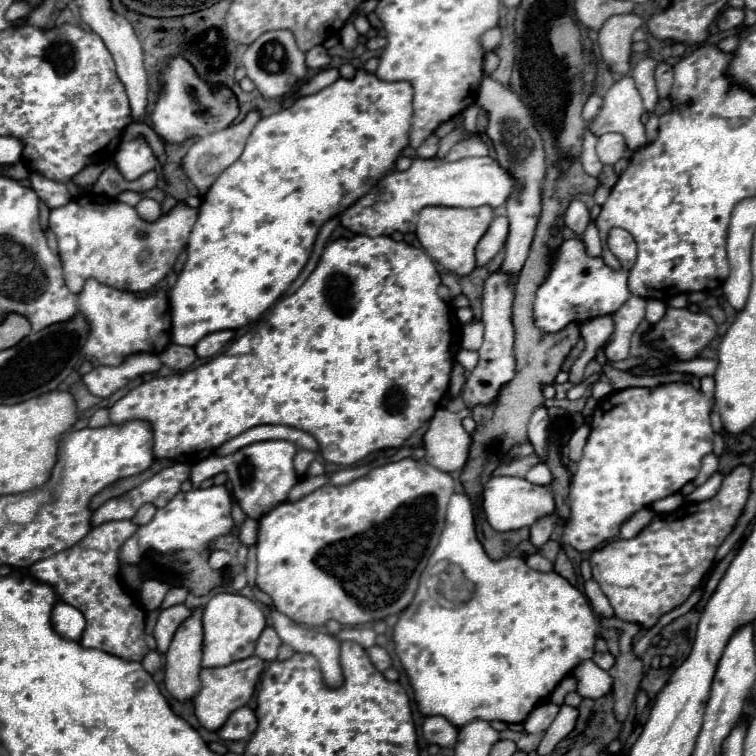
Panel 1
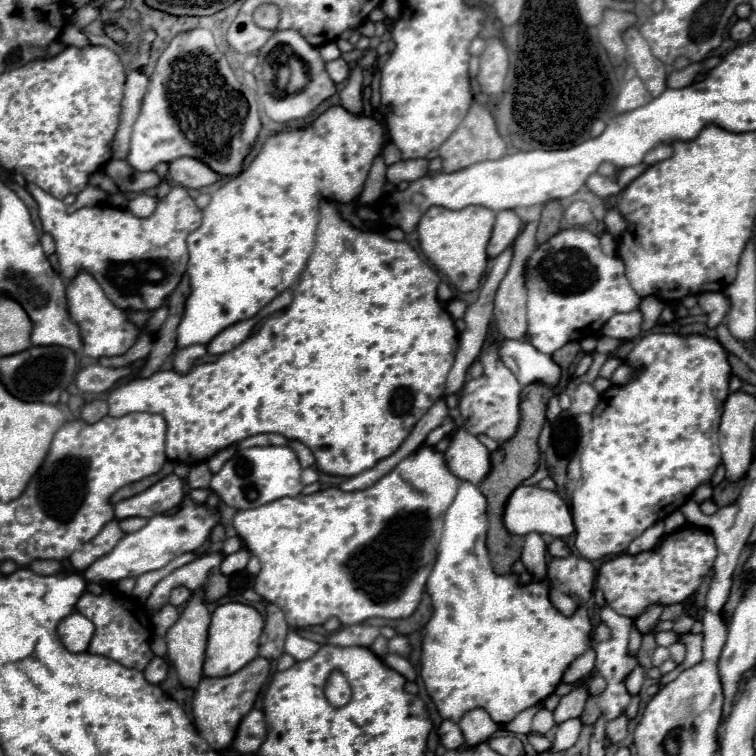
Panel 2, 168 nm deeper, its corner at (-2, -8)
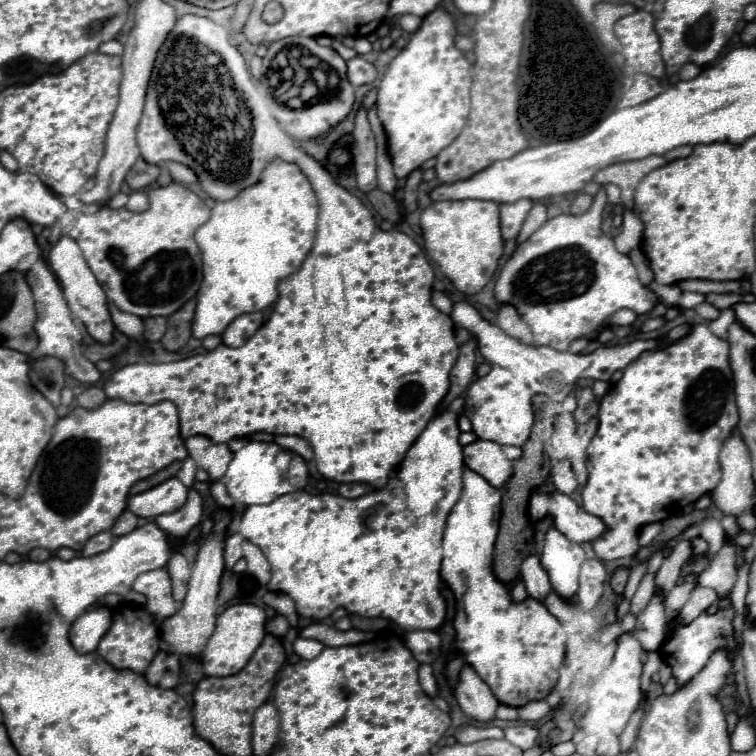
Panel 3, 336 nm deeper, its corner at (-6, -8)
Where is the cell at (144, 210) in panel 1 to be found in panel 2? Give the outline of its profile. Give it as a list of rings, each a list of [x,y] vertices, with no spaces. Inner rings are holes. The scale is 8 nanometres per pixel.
[[[138,194],[136,198],[132,198],[128,202],[126,208],[138,218],[148,218],[156,210],[156,198],[152,198],[148,194]]]

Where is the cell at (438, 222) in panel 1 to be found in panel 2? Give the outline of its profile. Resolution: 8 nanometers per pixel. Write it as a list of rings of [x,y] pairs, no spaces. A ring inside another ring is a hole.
[[[432,206],[418,222],[420,248],[424,256],[460,292],[472,292],[480,286],[480,280],[488,268],[486,244],[492,234],[494,218],[496,214],[484,206],[468,206],[462,210],[448,210],[442,206]]]

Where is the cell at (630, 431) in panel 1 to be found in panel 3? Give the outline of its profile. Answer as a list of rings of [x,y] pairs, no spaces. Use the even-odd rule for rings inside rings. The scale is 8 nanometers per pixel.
[[[696,324],[696,326],[692,326],[692,332],[688,332],[680,340],[668,342],[668,346],[662,346],[662,348],[656,348],[656,350],[642,352],[634,362],[630,362],[624,368],[624,374],[622,374],[620,382],[612,384],[610,390],[600,400],[598,422],[600,422],[598,432],[592,438],[592,442],[588,444],[588,450],[586,450],[586,456],[588,456],[588,460],[586,460],[586,464],[588,464],[588,482],[582,488],[582,508],[588,514],[600,516],[600,520],[604,520],[604,524],[606,524],[606,532],[598,540],[592,542],[592,548],[596,552],[596,556],[600,560],[618,560],[618,558],[634,556],[638,552],[638,548],[640,548],[638,534],[640,534],[642,526],[652,524],[652,522],[662,522],[670,516],[678,516],[684,506],[696,502],[702,494],[714,490],[716,484],[720,482],[722,470],[720,470],[720,464],[718,464],[718,454],[720,454],[722,442],[732,432],[732,428],[738,424],[738,410],[736,410],[736,402],[734,402],[734,378],[732,378],[732,370],[730,370],[730,344],[726,340],[714,336],[706,324]]]

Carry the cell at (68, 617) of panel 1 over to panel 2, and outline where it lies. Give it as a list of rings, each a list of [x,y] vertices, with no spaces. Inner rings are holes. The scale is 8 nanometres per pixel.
[[[72,612],[58,624],[58,636],[70,652],[86,652],[92,634],[94,624],[80,612]]]

